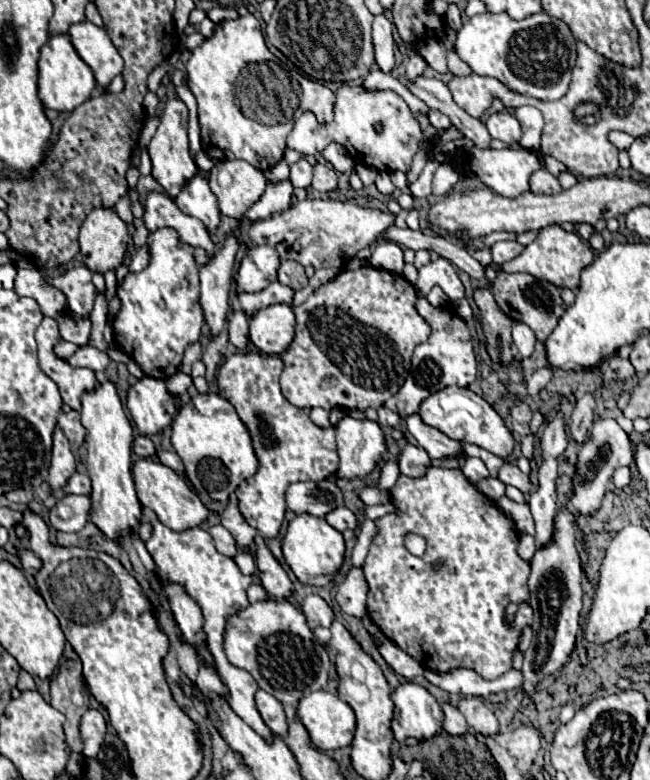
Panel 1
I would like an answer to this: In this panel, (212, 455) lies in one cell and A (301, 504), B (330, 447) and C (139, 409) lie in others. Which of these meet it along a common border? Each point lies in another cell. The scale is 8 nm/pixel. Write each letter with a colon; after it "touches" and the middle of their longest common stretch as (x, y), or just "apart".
A: apart
B: touches (248, 433)
C: touches (175, 414)

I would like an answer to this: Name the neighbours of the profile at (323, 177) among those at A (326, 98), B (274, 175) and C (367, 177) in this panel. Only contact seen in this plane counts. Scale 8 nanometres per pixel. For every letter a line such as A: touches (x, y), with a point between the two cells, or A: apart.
A: apart
B: apart
C: apart

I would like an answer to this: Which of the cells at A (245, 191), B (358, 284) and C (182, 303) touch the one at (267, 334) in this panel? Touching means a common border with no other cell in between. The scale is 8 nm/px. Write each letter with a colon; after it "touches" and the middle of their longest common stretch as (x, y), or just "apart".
A: apart
B: touches (294, 329)
C: apart

